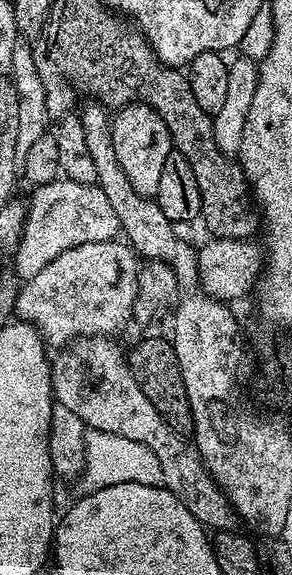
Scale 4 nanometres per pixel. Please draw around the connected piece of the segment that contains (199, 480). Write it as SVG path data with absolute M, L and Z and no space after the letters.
M83 336L65 345L50 366L55 401L68 406L76 418L86 423L87 429L120 434L148 446L148 450L156 454L156 462L160 462L164 487L202 525L210 530L233 529L234 507L222 493L222 487L212 478L193 443L183 433L172 430L156 406L144 398L144 390L140 390L130 369L127 353L121 352L114 342L104 336Z

